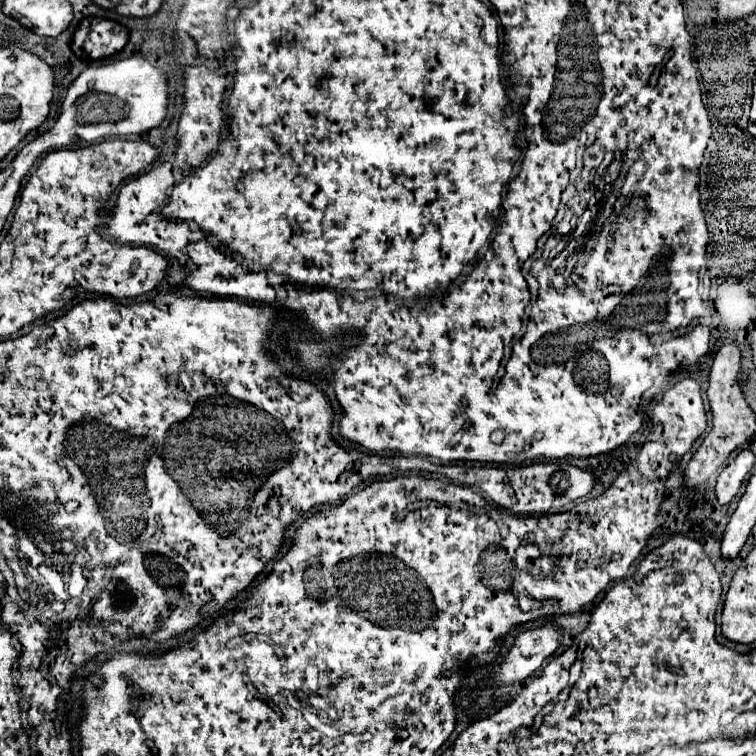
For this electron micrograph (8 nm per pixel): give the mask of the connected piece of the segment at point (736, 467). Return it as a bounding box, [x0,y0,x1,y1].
[716,449,754,505]

